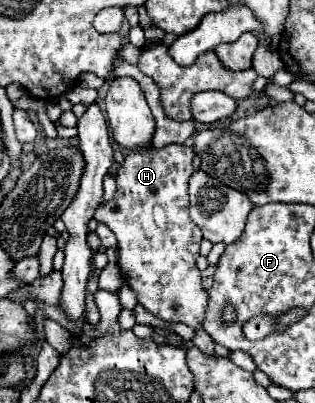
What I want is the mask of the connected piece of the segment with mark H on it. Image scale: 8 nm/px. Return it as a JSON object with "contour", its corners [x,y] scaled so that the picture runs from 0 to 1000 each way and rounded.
{"contour":[[[578,357],[521,362],[508,372],[419,372],[394,407],[381,412],[368,442],[368,481],[362,491],[305,516],[298,546],[330,551],[375,596],[375,665],[387,675],[394,700],[432,725],[438,749],[495,789],[540,804],[590,804],[616,819],[648,809],[648,784],[667,754],[667,730],[641,710],[641,680],[622,660],[622,640],[635,635],[635,596],[641,581],[629,561],[603,546],[597,531],[597,442],[616,427],[610,412],[610,367]]]}

